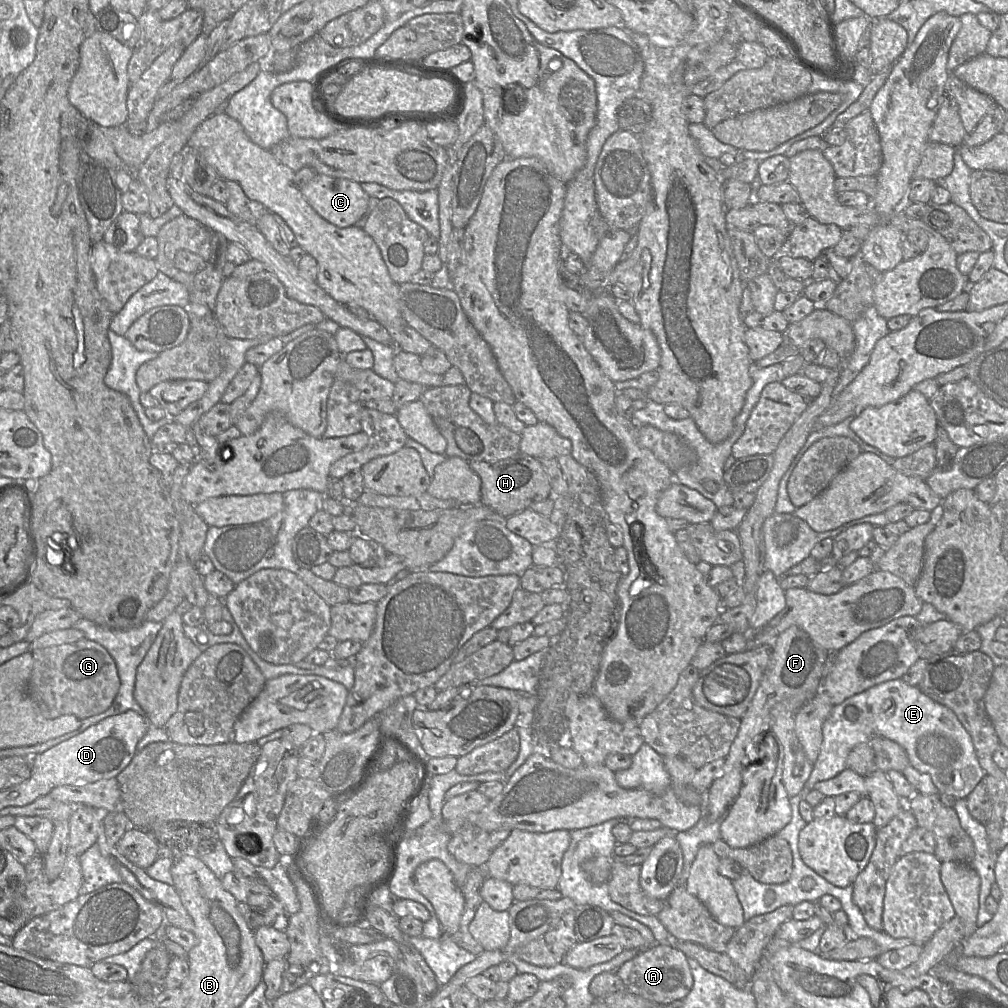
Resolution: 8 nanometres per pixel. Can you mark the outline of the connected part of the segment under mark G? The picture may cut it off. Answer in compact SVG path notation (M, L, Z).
M84 637L75 643L40 648L31 653L33 668L28 692L45 718L74 715L82 720L104 712L113 703L120 687L117 666L98 642Z

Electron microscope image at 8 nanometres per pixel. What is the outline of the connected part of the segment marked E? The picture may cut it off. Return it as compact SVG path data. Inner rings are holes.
M901 678L889 680L855 694L842 703L833 706L830 715L822 726L823 742L816 762L813 764L810 777L805 784L804 791L814 790L816 783L829 780L847 768L847 757L850 751L857 745L869 743L877 736L888 738L898 743L906 752L910 765L930 776L939 793L951 795L956 799L965 799L976 787L986 773L981 768L970 735L965 730L956 714L948 707L939 704L924 694L918 686L911 686ZM847 706L857 708L857 719L847 719L844 710ZM943 773L950 773L951 777L963 782L961 789L955 789L951 784L944 784L940 780Z

